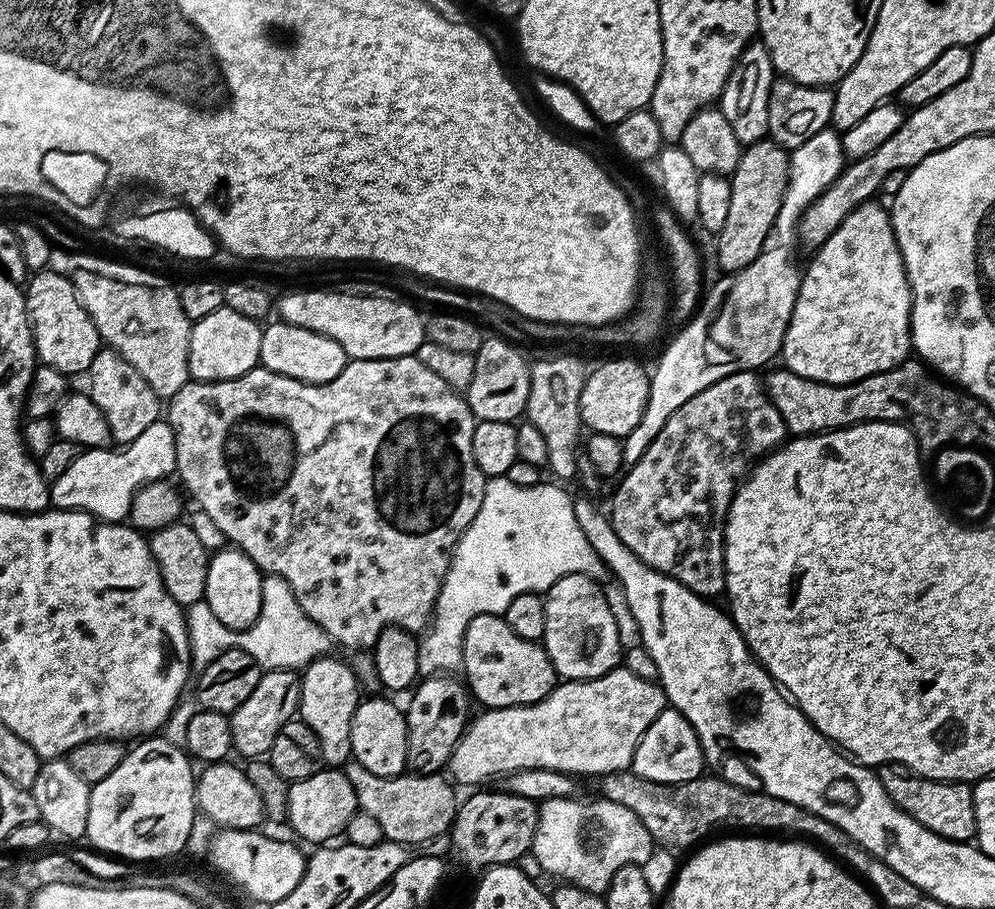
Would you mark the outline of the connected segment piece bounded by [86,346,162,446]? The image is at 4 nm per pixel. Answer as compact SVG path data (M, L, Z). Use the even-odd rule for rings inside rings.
M104 346L98 354L94 354L94 362L90 362L86 373L88 379L87 395L102 410L106 422L110 426L113 441L117 445L125 446L134 442L138 434L144 433L146 426L150 426L162 416L162 398L150 390L150 382L122 358L114 349Z

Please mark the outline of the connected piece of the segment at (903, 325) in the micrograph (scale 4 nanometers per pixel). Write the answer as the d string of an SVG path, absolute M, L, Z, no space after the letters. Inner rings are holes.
M865 202L857 206L846 219L842 222L842 226L838 226L838 230L834 230L834 234L830 234L830 238L826 238L826 242L821 248L815 249L812 261L809 262L808 268L803 269L800 279L800 289L798 290L798 298L794 302L794 314L790 318L790 326L786 330L786 338L782 349L782 364L794 374L798 374L802 378L810 378L814 382L822 382L823 384L853 384L856 380L861 380L867 376L873 376L879 372L885 372L891 368L897 368L909 359L910 353L913 351L912 346L912 291L910 290L910 282L908 275L904 269L902 262L902 254L900 247L896 241L896 235L892 229L892 217L889 209L884 208L877 202Z

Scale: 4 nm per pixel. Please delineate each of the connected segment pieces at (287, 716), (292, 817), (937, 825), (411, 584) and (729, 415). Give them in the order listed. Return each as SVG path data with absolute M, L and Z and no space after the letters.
M273 668L265 671L258 678L258 686L254 686L250 698L238 706L236 712L231 713L232 721L232 747L235 755L243 758L264 758L267 757L270 746L274 746L274 738L278 735L278 730L286 726L300 711L300 676L295 671L286 668Z
M325 766L318 774L310 774L310 778L294 780L288 785L287 827L292 827L302 839L309 840L312 846L335 841L357 810L354 786L350 786L350 778L339 767Z
M884 766L878 775L886 794L914 822L926 826L943 840L971 841L976 835L976 815L972 789L967 783L954 780L931 780L925 776L909 774L896 766Z
M415 354L381 360L349 359L342 374L325 384L307 384L286 378L263 366L251 368L238 378L218 382L189 379L188 384L167 401L166 419L176 435L179 483L188 487L189 494L196 499L195 507L208 514L225 534L227 543L246 553L260 567L261 573L282 577L290 590L294 590L298 606L302 606L305 614L322 626L339 647L341 644L360 654L375 649L376 640L387 628L401 628L413 634L427 629L456 543L470 526L474 514L478 514L478 506L482 506L486 478L474 462L474 430L478 421L467 399L442 382L434 370L426 370Z
M755 371L735 372L726 378L722 378L722 382L714 382L714 386L706 386L706 390L702 390L702 394L694 394L694 398L690 398L690 402L686 402L686 406L678 406L678 410L674 410L674 414L670 414L670 418L666 418L666 426L662 426L658 438L654 438L654 442L650 442L650 446L646 446L646 454L642 454L642 458L638 458L638 462L627 469L628 473L620 480L620 489L612 496L610 519L612 528L616 531L622 543L637 558L646 562L654 570L682 582L690 591L705 598L716 598L716 595L721 595L724 592L724 579L726 578L726 570L724 569L724 521L728 518L728 508L732 505L732 500L736 496L738 485L747 477L750 469L757 461L767 456L772 449L785 443L786 437L789 435L782 414L778 414L778 406L774 406L774 402L768 397L765 381L761 377L759 380L756 376L759 375Z

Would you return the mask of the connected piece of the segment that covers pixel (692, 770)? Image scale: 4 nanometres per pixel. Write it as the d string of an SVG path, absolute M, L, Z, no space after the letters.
M665 706L658 718L650 722L646 734L642 734L634 750L631 771L655 784L681 784L702 775L705 771L704 756L706 750L688 719L677 708Z

